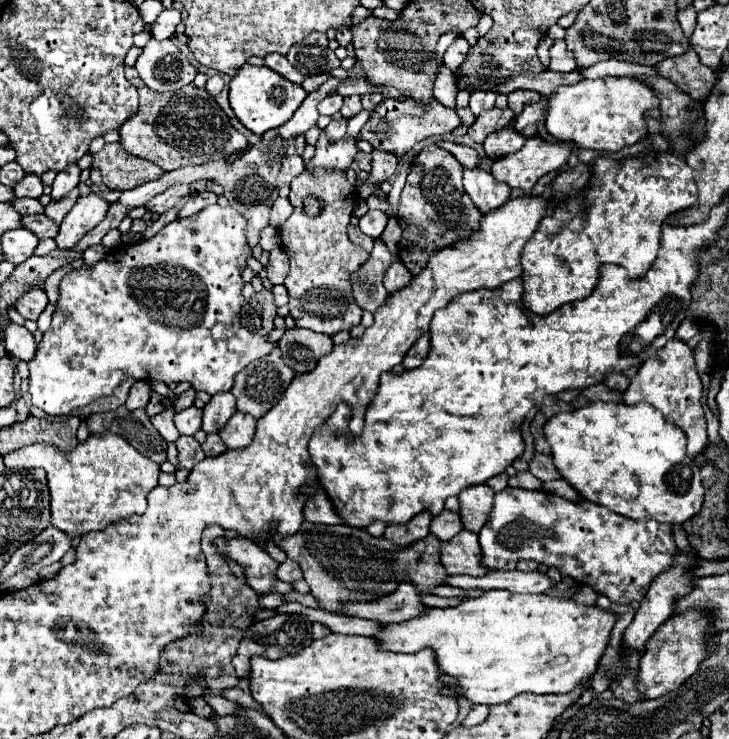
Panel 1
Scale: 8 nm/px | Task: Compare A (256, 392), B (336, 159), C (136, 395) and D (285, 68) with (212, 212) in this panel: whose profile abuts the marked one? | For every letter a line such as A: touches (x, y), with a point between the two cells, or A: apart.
A: touches (247, 365)
B: apart
C: touches (143, 380)
D: apart

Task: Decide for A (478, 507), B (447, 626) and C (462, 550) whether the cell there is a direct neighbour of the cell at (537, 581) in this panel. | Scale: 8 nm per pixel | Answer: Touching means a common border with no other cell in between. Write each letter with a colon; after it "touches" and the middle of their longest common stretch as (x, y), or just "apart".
A: apart
B: touches (515, 592)
C: touches (469, 575)

